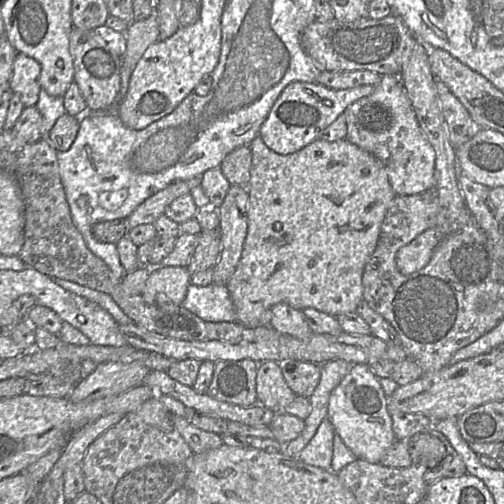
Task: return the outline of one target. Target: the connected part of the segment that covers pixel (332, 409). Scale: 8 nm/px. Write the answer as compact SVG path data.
M365 364L353 365L328 401L327 419L345 446L357 459L379 464L386 451L396 442L387 398L379 379Z

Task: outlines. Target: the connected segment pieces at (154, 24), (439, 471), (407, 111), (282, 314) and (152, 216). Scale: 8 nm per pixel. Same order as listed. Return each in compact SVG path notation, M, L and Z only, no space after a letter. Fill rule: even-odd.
M156 13L143 20L133 20L125 35L127 48L122 57L122 64L134 69L147 48L159 40L159 20Z
M432 427L417 433L427 433L430 437L439 439L446 449L446 455L439 465L431 469L426 469L423 473L423 480L426 485L430 486L443 478L460 477L467 473L462 458L443 434L434 430Z
M383 75L374 91L344 112L346 138L376 157L385 167L396 195L417 195L434 190L435 151L422 131L399 75Z
M278 303L271 308L268 326L281 334L299 339L306 339L314 334L303 312L286 303Z
M201 176L173 182L165 189L146 199L126 218L127 231L142 224L153 224L177 197L190 193L201 184Z

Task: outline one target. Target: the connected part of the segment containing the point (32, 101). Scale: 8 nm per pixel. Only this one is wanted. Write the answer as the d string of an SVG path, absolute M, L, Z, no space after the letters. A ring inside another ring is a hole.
M17 53L8 87L19 95L24 107L36 106L41 90L39 77L40 64L31 57Z

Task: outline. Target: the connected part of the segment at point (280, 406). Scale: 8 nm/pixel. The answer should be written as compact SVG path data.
M275 361L259 363L256 376L258 404L281 413L296 395L286 384L280 364Z

